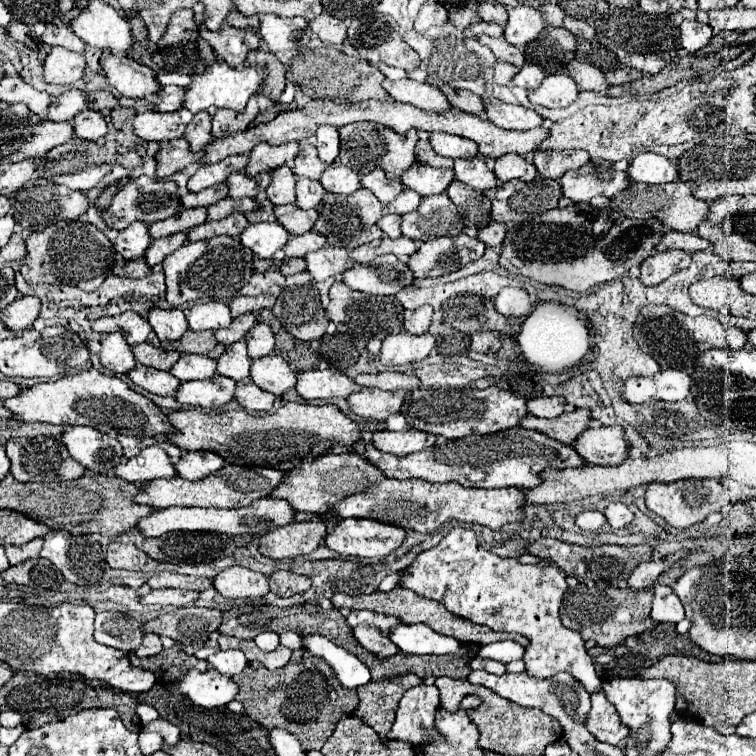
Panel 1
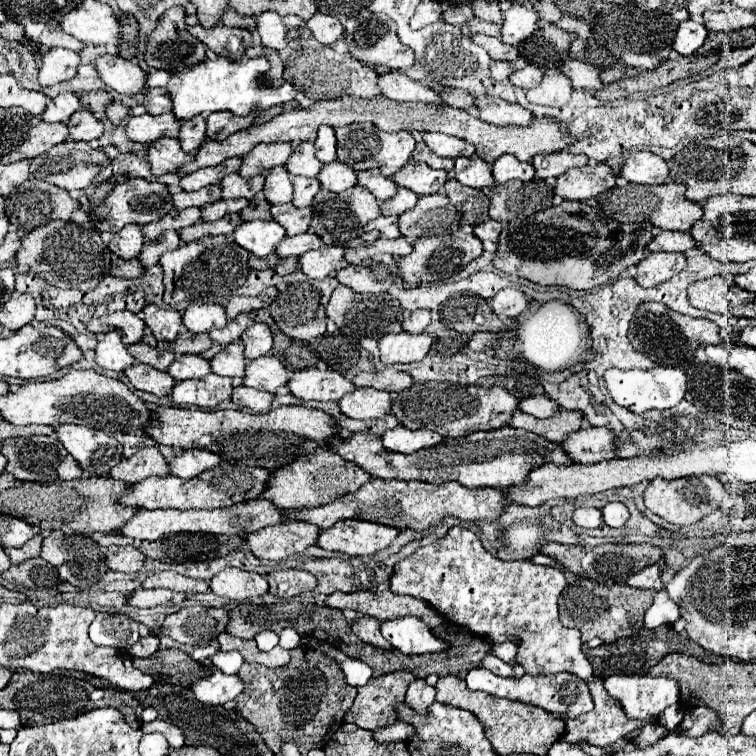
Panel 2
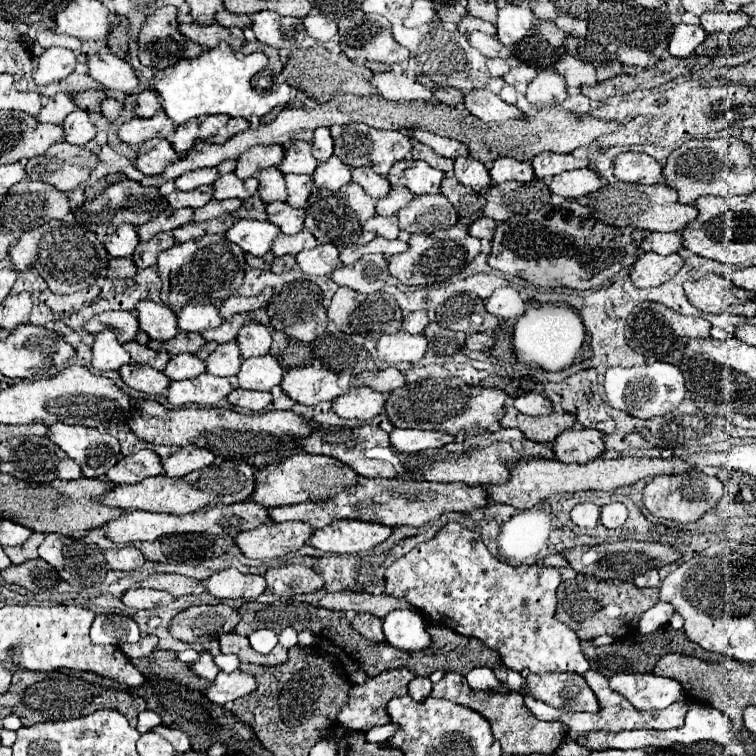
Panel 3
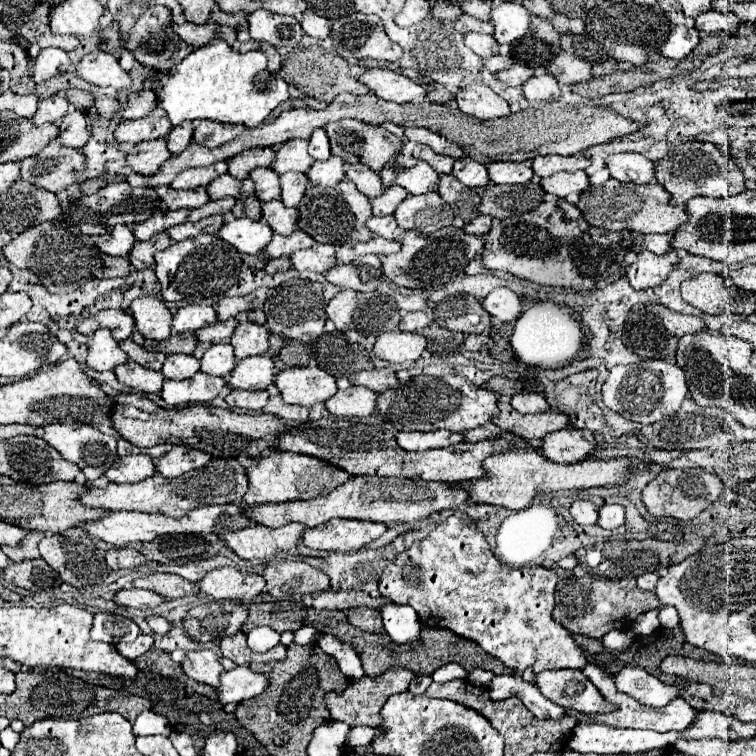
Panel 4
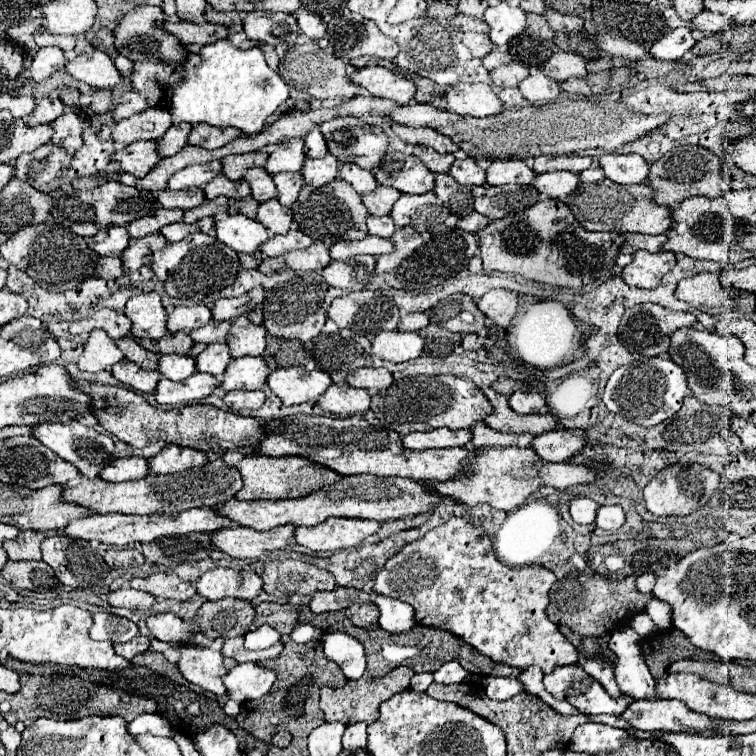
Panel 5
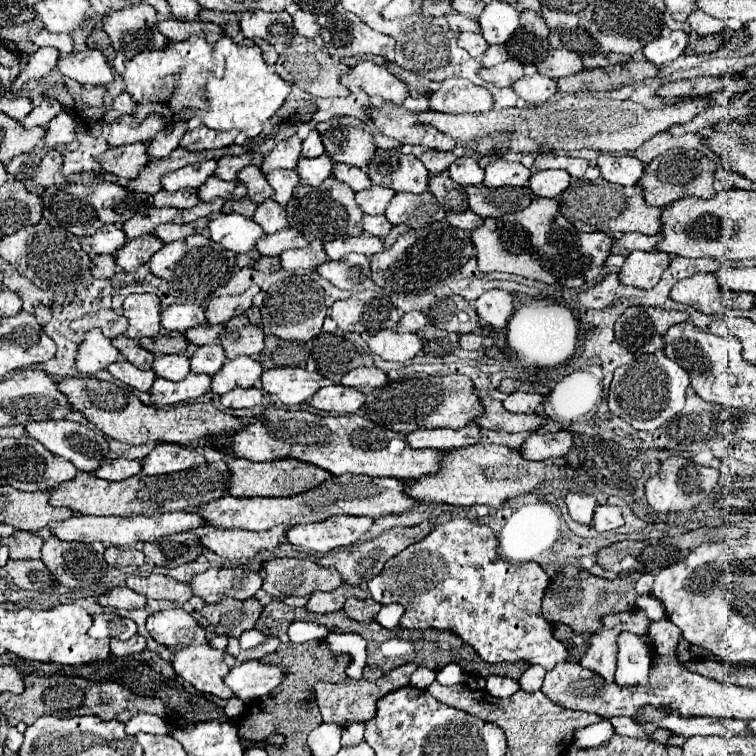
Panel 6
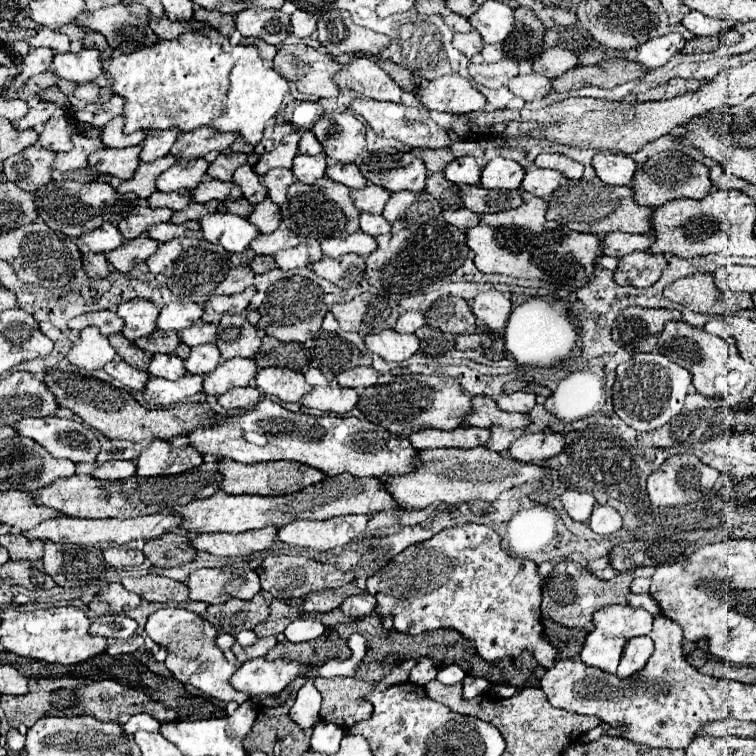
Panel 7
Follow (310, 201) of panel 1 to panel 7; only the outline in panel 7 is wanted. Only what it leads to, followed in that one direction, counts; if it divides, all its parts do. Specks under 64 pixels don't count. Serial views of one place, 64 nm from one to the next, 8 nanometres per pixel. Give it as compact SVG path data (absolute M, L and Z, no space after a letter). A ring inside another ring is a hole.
M272 170L272 172L266 172L260 182L266 186L268 190L268 198L274 202L274 204L282 204L286 200L286 190L288 186L294 182L294 174L290 170Z

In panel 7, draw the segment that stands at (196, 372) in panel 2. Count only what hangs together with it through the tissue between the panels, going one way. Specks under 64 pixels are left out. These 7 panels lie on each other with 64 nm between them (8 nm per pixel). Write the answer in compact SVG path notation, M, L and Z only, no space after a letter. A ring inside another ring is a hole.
M156 354L148 364L148 374L166 380L178 380L186 374L184 360L180 360L176 354Z

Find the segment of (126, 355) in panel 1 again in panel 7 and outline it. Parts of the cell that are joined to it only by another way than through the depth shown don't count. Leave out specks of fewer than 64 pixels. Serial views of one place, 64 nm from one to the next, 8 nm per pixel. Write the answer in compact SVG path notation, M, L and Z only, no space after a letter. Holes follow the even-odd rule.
M88 326L80 332L80 340L72 346L68 360L82 372L100 370L106 362L112 362L116 350L110 346L108 338L100 334L98 328Z

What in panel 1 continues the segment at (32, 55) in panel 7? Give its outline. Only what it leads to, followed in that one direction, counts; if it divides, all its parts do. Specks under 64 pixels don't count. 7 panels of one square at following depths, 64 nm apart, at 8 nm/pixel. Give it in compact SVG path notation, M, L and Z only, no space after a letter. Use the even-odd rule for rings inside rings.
M52 48L44 60L44 82L48 84L72 84L84 74L84 56L66 48Z

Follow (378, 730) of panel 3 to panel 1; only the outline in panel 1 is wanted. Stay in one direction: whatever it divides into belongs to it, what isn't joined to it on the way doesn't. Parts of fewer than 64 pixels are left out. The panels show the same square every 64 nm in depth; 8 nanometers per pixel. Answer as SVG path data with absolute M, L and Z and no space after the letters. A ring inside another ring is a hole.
M418 684L410 688L398 706L396 722L388 732L388 740L404 740L414 746L442 740L434 728L434 716L440 708L440 696L436 686Z

